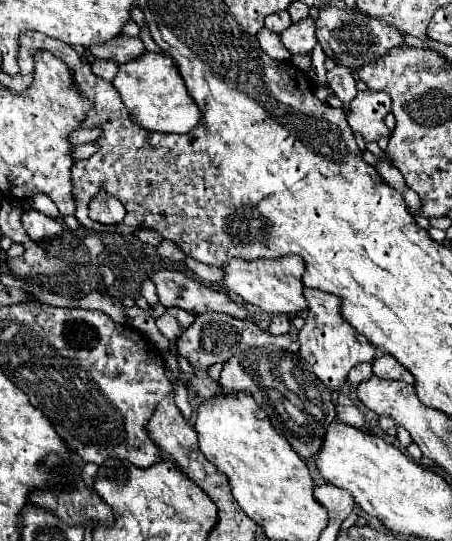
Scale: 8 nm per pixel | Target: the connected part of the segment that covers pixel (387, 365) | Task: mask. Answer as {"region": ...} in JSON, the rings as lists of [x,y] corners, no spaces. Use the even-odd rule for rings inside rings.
{"region":[[[383,353],[379,359],[373,361],[373,375],[381,377],[381,379],[399,379],[405,383],[415,383],[415,377],[391,355]]]}

